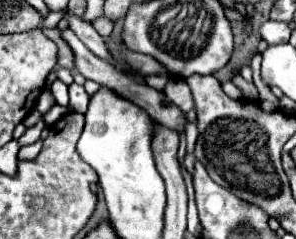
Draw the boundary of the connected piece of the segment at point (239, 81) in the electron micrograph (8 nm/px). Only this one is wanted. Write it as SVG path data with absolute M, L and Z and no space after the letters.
M237 75L233 79L233 83L242 91L242 96L245 100L253 102L258 100L259 93L253 82L247 82L241 75Z

